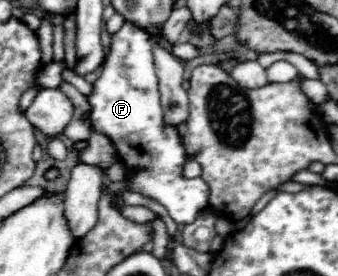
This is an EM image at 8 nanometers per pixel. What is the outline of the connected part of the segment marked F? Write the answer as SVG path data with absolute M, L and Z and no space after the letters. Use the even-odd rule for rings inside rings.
M132 23L112 35L110 53L104 61L100 77L92 83L92 93L86 97L90 111L86 113L92 127L106 135L118 151L120 161L130 169L128 191L140 193L162 207L178 225L192 223L198 213L208 207L208 185L202 177L186 179L182 165L186 161L184 141L174 125L164 123L160 107L158 77L152 61L152 37Z

